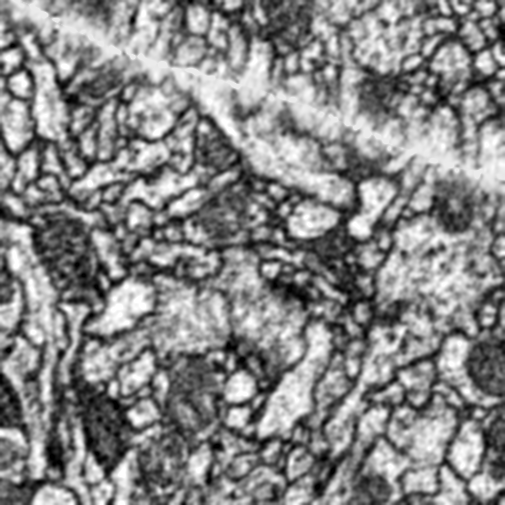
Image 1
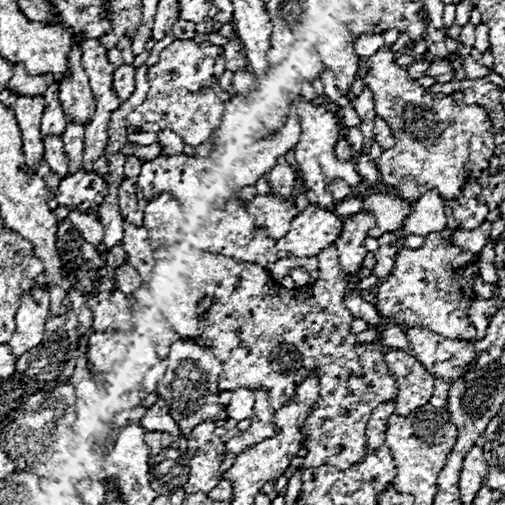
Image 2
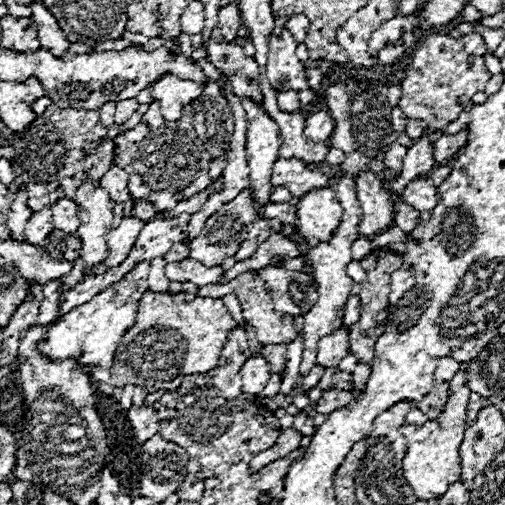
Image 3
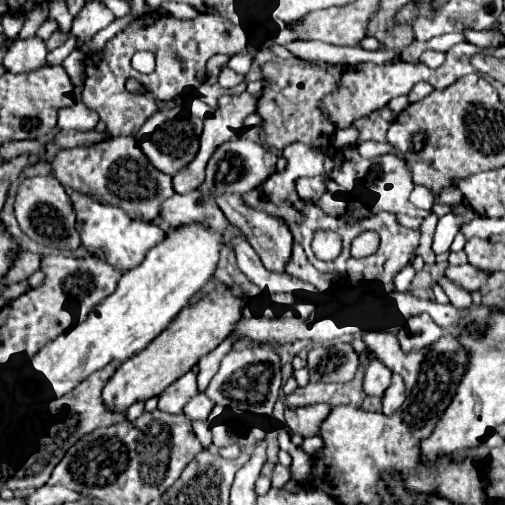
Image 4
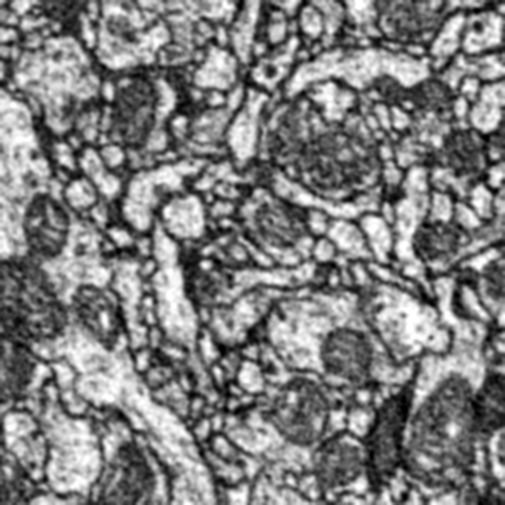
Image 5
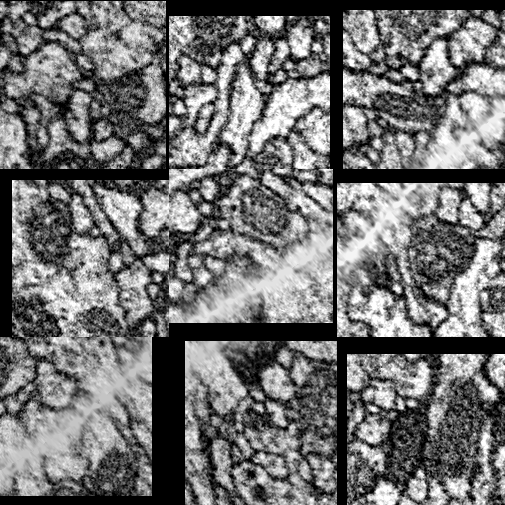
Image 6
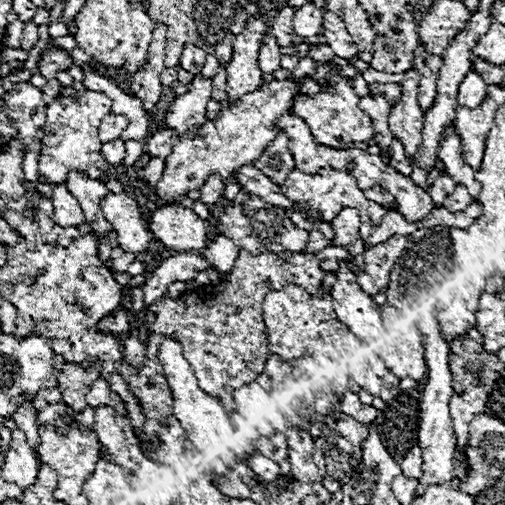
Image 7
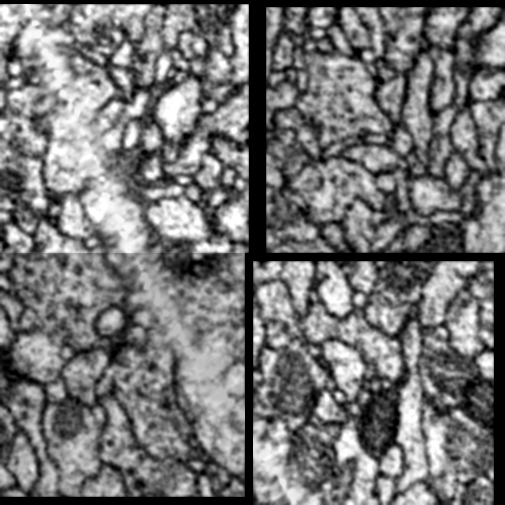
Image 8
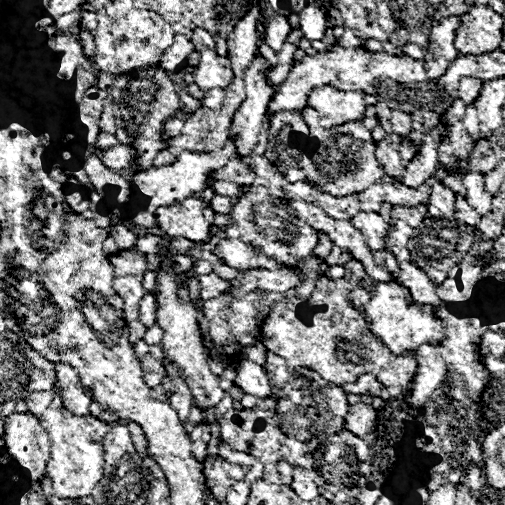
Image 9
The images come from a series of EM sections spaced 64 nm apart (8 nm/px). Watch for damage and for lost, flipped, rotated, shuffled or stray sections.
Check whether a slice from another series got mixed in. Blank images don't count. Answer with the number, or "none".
4

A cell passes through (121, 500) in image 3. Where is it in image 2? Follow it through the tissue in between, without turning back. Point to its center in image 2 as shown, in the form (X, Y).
(90, 492)

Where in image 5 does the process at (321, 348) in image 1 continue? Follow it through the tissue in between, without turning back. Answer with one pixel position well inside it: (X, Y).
(179, 320)

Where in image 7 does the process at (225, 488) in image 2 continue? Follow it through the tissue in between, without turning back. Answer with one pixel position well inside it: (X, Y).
(269, 471)

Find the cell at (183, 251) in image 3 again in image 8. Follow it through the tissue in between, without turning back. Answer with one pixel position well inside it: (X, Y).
(333, 233)

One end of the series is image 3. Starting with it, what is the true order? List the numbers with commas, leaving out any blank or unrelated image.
3, 5, 9, 6, 1, 7, 8, 2

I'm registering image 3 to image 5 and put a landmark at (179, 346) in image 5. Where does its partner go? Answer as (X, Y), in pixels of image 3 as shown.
(325, 346)

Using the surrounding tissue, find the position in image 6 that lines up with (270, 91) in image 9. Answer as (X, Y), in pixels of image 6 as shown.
(257, 112)

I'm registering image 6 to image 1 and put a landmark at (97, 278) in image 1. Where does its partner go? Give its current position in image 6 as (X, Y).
(405, 290)

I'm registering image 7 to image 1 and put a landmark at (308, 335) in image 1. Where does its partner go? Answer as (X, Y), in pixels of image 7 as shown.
(181, 343)

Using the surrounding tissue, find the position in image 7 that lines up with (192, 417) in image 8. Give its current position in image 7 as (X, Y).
(187, 422)

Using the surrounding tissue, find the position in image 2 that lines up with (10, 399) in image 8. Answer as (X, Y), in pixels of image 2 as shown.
(486, 406)

